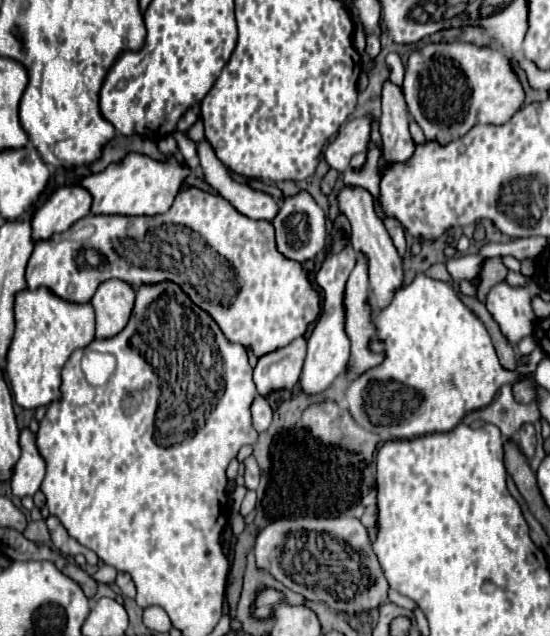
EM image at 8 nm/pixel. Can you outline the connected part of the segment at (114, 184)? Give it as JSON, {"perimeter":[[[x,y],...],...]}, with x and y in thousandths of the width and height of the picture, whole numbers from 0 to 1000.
{"perimeter":[[[235,241],[224,253],[202,256],[191,269],[155,278],[147,285],[147,294],[158,297],[169,310],[169,338],[289,338],[311,325],[340,275],[344,263],[336,256],[325,256],[318,247],[311,247],[307,253],[282,253],[256,241]]]}

